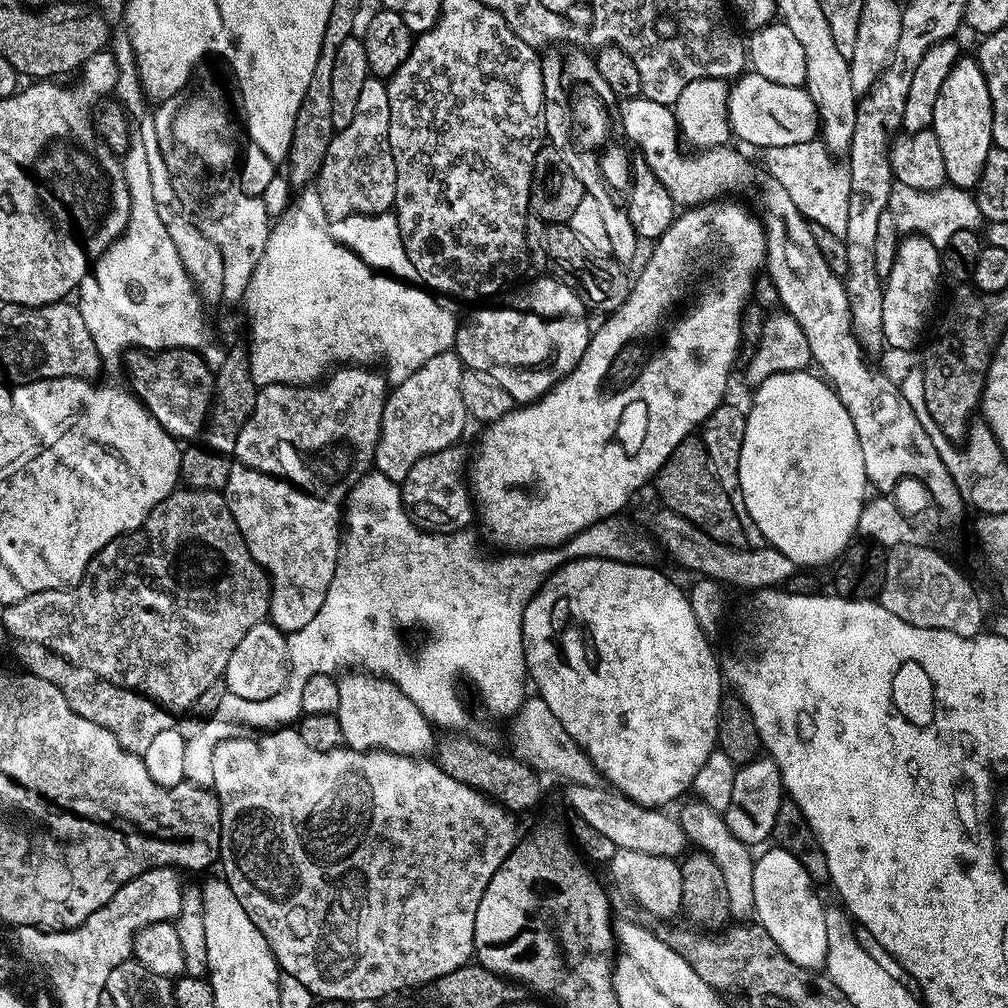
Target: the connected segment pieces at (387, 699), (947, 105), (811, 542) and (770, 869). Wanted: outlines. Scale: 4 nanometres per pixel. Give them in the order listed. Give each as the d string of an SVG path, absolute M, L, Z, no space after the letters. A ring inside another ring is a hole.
M357 673L354 676L340 678L338 682L339 706L336 707L334 714L345 747L352 748L355 752L376 749L413 758L429 755L436 746L436 737L434 738L436 732L418 706L392 681Z
M960 58L942 82L937 101L933 104L930 131L938 138L938 146L942 146L947 183L952 188L975 189L984 172L988 153L994 147L990 90L975 59Z
M808 370L803 372L779 372L759 384L755 389L756 397L752 400L752 409L748 412L748 421L745 424L743 421L742 424L742 435L738 449L740 457L736 460L736 476L740 479L740 496L744 499L744 508L748 511L749 518L756 523L757 530L768 539L765 541L771 547L781 551L798 566L802 566L802 564L824 564L827 560L832 559L835 561L853 543L852 535L854 537L857 535L860 515L866 503L864 491L869 491L870 488L866 466L862 462L862 446L858 442L852 413L836 396L832 385L821 379L819 375L816 375L817 377L811 376L810 373L811 371Z
M783 846L775 847L755 857L755 915L792 962L806 968L823 969L828 963L828 939L826 918L820 920L820 913L825 908L816 908L816 901L821 897L812 900L812 895L817 893L817 889L808 892L809 886L813 885L814 881L809 878L800 857Z

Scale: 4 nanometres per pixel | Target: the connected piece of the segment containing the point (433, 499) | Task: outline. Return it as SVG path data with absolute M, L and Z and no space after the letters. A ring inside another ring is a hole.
M450 444L437 452L428 453L421 459L415 461L410 474L403 477L401 483L402 499L405 507L412 505L424 506L441 512L444 519L454 530L467 529L476 516L476 508L473 497L467 484L470 454L460 447L460 444Z

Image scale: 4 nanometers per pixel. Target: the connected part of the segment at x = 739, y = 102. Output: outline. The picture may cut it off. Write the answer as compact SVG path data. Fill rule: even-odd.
M755 70L735 79L728 93L728 123L737 136L767 150L778 146L797 145L815 139L820 132L819 109L805 87L782 86L771 82Z

